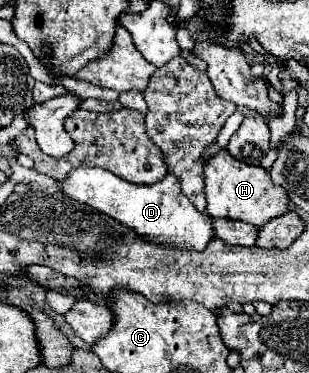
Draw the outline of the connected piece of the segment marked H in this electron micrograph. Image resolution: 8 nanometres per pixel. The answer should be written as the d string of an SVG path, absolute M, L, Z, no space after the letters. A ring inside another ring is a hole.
M226 149L218 151L204 167L204 183L206 183L206 201L208 201L206 211L212 217L244 221L262 227L274 217L288 213L290 205L288 195L284 193L284 189L280 189L280 185L272 183L270 173L262 167L246 165L234 159Z

